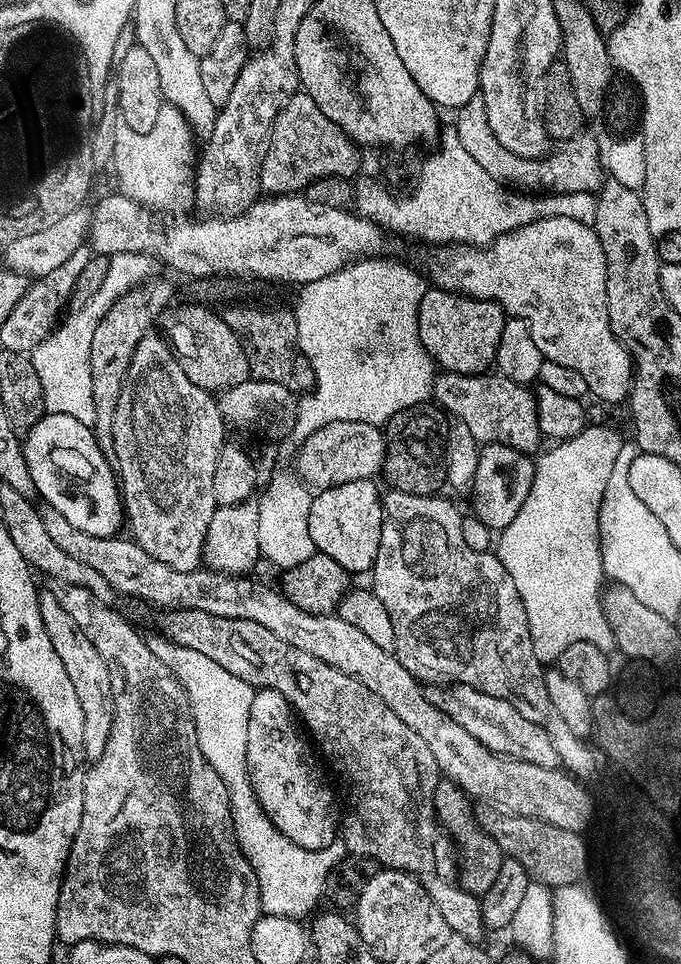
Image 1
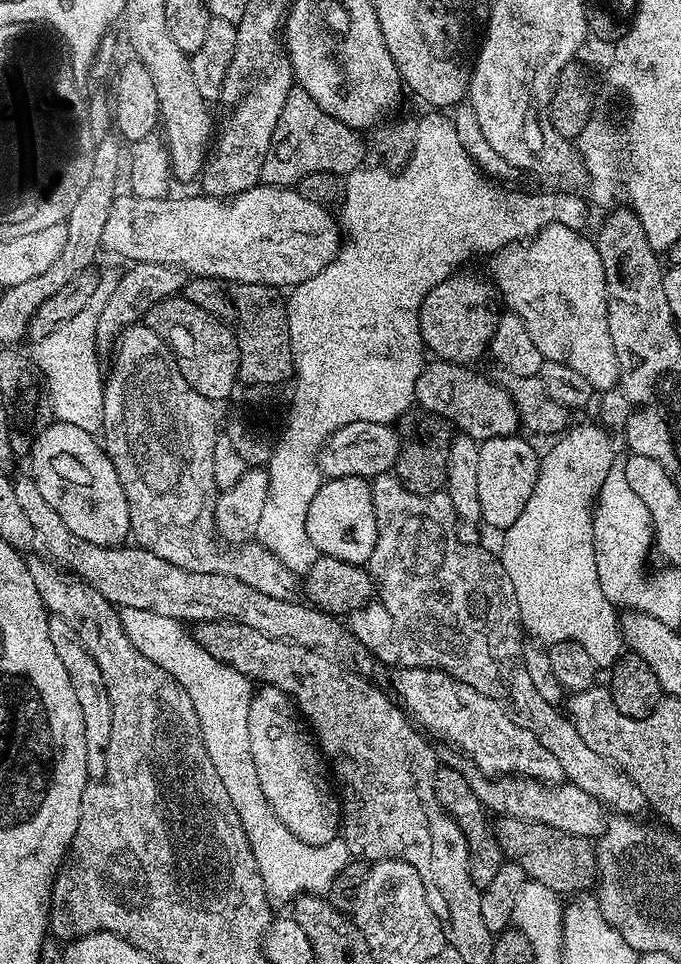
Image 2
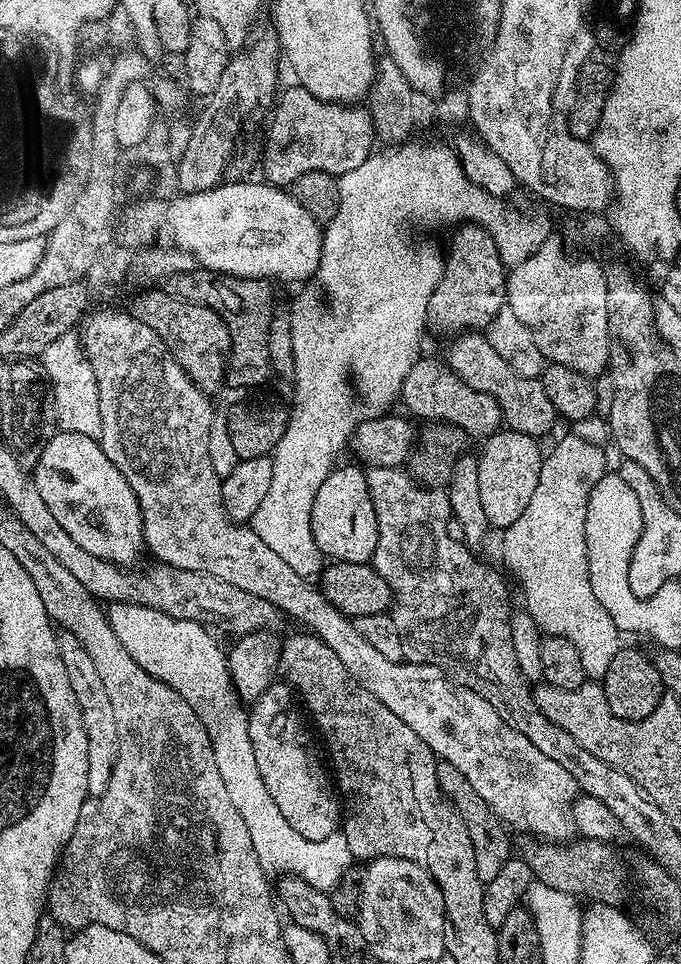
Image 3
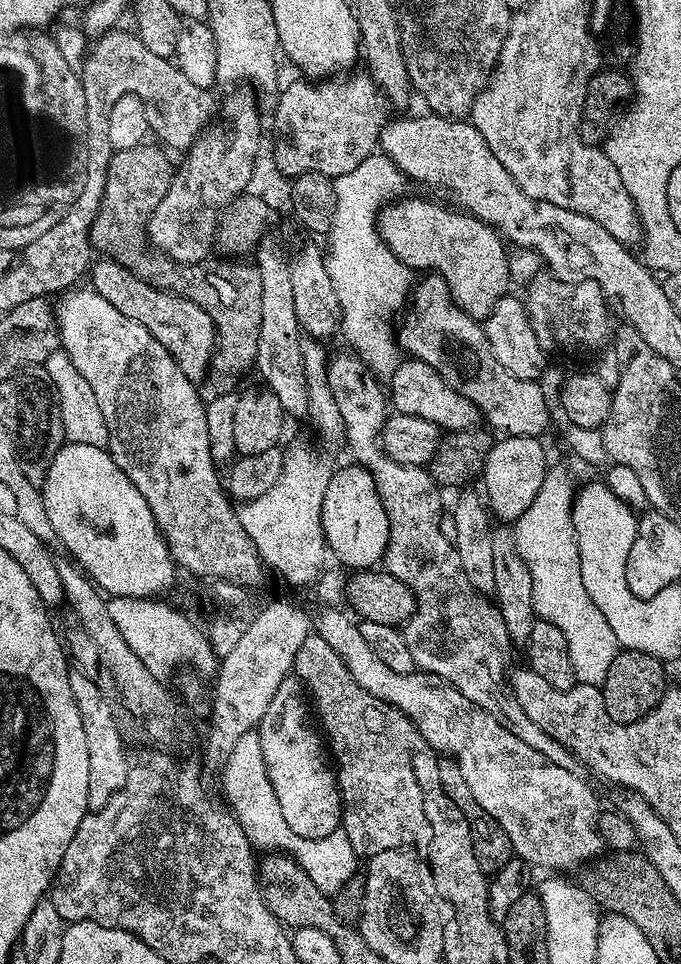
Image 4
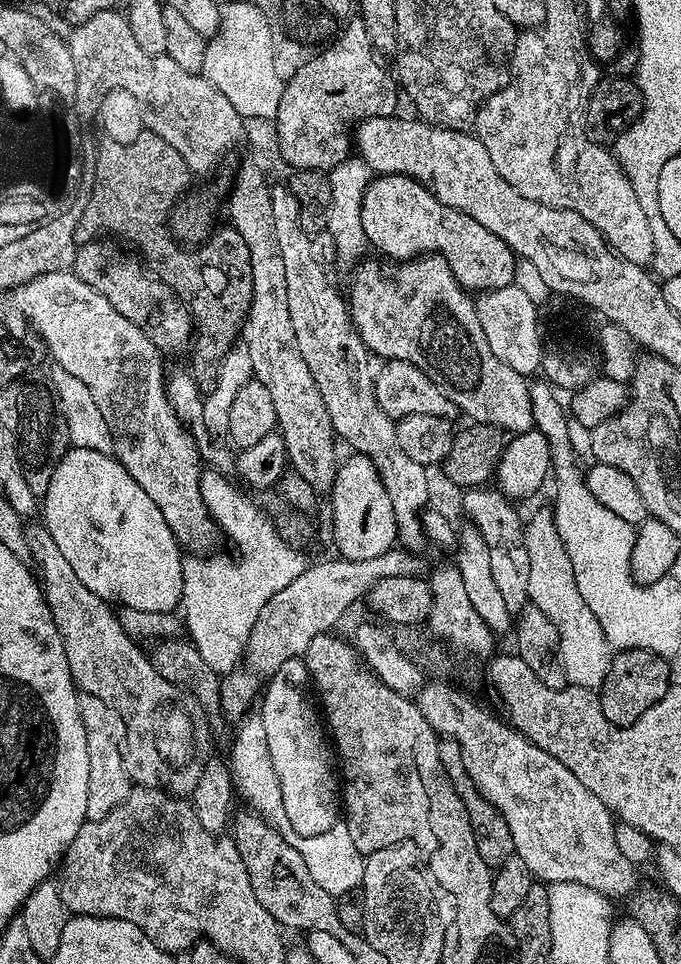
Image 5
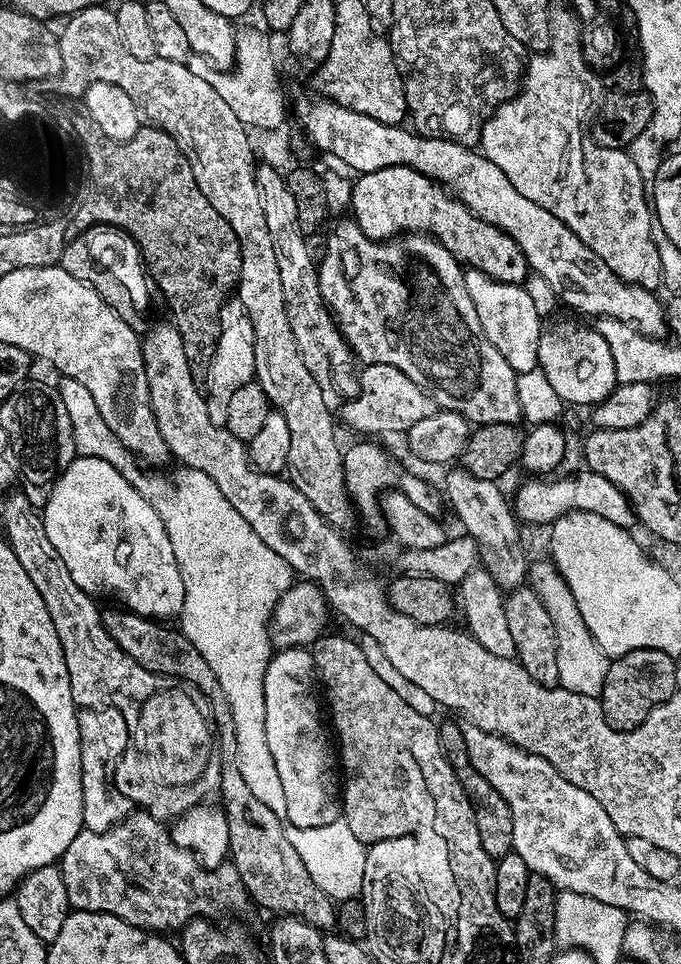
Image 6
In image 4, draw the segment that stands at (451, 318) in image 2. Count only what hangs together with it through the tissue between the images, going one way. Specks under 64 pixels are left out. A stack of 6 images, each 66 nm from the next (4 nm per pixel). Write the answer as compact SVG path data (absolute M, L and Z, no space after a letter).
M407 196L381 207L376 217L381 238L389 246L400 244L398 255L408 268L435 270L446 282L457 306L483 321L494 308L494 302L510 292L509 249L504 248L506 244L500 232L463 210L443 208L420 196Z

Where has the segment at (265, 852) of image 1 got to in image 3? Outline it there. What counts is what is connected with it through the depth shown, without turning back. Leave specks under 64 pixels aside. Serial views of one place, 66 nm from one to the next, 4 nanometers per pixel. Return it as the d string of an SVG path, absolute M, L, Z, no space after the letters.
M110 602L106 611L112 631L138 666L178 690L206 726L214 746L218 774L226 786L230 803L238 809L242 822L246 822L246 831L250 833L250 842L254 842L254 854L258 854L262 870L272 878L297 876L310 882L310 886L331 893L333 886L353 867L350 846L343 831L337 830L330 838L311 840L302 838L302 834L282 818L282 810L278 810L274 798L270 798L270 790L266 790L266 782L262 782L262 773L254 758L254 742L250 742L248 712L240 709L227 655L214 640L214 634L205 625L172 618L137 603Z

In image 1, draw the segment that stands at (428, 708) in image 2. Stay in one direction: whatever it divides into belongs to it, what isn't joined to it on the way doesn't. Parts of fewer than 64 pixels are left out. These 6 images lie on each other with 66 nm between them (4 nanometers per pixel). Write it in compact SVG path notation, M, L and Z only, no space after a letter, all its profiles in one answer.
M450 684L447 686L436 686L433 692L427 693L428 701L438 710L442 710L466 734L472 734L478 738L482 746L486 746L491 752L499 756L512 756L516 760L534 762L534 766L557 767L556 751L550 742L550 736L546 734L540 724L530 722L530 718L522 718L510 702L502 698L494 698L482 690L474 690L465 684Z

